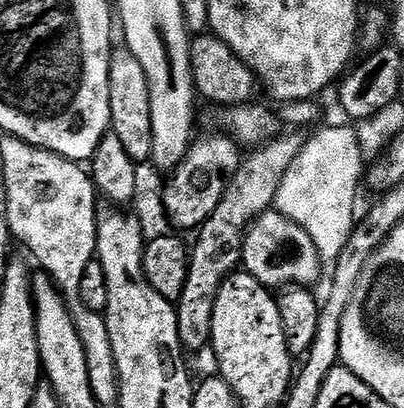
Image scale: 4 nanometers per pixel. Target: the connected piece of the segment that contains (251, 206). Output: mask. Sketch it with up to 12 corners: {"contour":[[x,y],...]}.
{"contour":[[303,133],[257,145],[199,227],[176,306],[181,347],[212,341],[216,293],[273,209]]}

